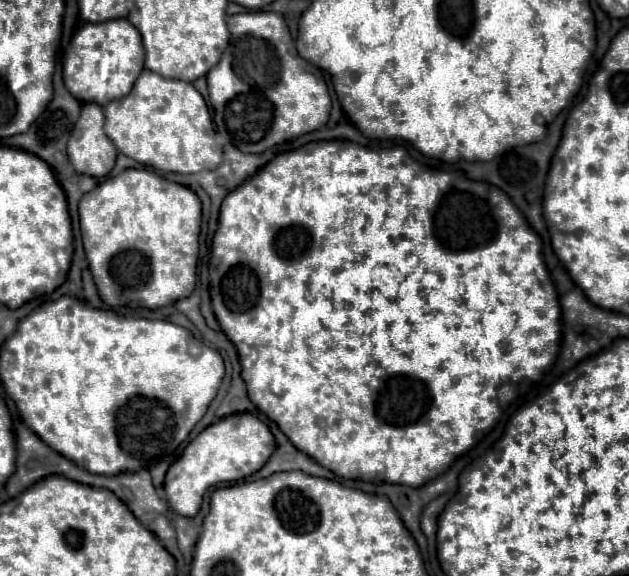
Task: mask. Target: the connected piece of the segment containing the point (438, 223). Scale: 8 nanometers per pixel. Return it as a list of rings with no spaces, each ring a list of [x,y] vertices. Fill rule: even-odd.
[[[321,140],[321,142],[309,142],[291,152],[277,154],[255,176],[251,176],[247,182],[243,182],[239,188],[235,188],[233,192],[227,194],[227,210],[225,210],[225,200],[223,200],[221,214],[219,214],[219,228],[213,236],[213,246],[211,246],[209,276],[211,276],[211,306],[213,306],[217,322],[221,324],[221,330],[229,336],[229,340],[237,348],[239,362],[241,362],[241,378],[247,384],[247,394],[249,394],[251,402],[281,428],[281,432],[293,442],[293,446],[297,450],[305,452],[315,462],[329,468],[331,472],[335,472],[341,478],[367,480],[367,482],[391,482],[391,484],[405,484],[405,486],[413,486],[413,488],[419,488],[425,482],[437,478],[451,466],[451,462],[459,454],[463,454],[465,450],[469,450],[475,444],[475,432],[489,428],[501,416],[503,408],[515,398],[519,382],[521,380],[537,380],[543,374],[543,370],[555,360],[555,356],[559,352],[559,318],[561,318],[559,300],[557,300],[553,280],[549,286],[549,272],[541,258],[541,238],[529,226],[527,218],[519,212],[519,208],[511,202],[511,198],[505,192],[501,192],[499,188],[487,186],[487,182],[465,180],[457,172],[447,174],[445,171],[429,170],[423,164],[415,162],[403,146],[372,150],[361,144],[349,142],[349,140]]]

